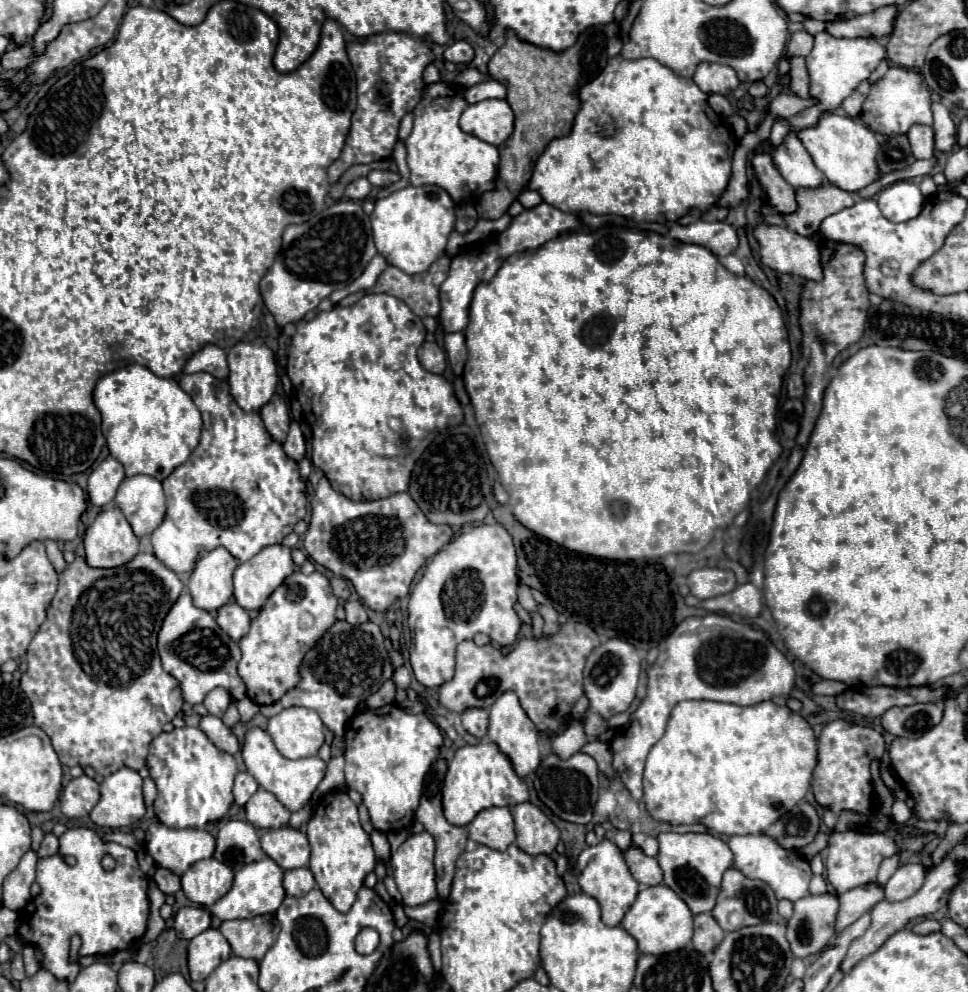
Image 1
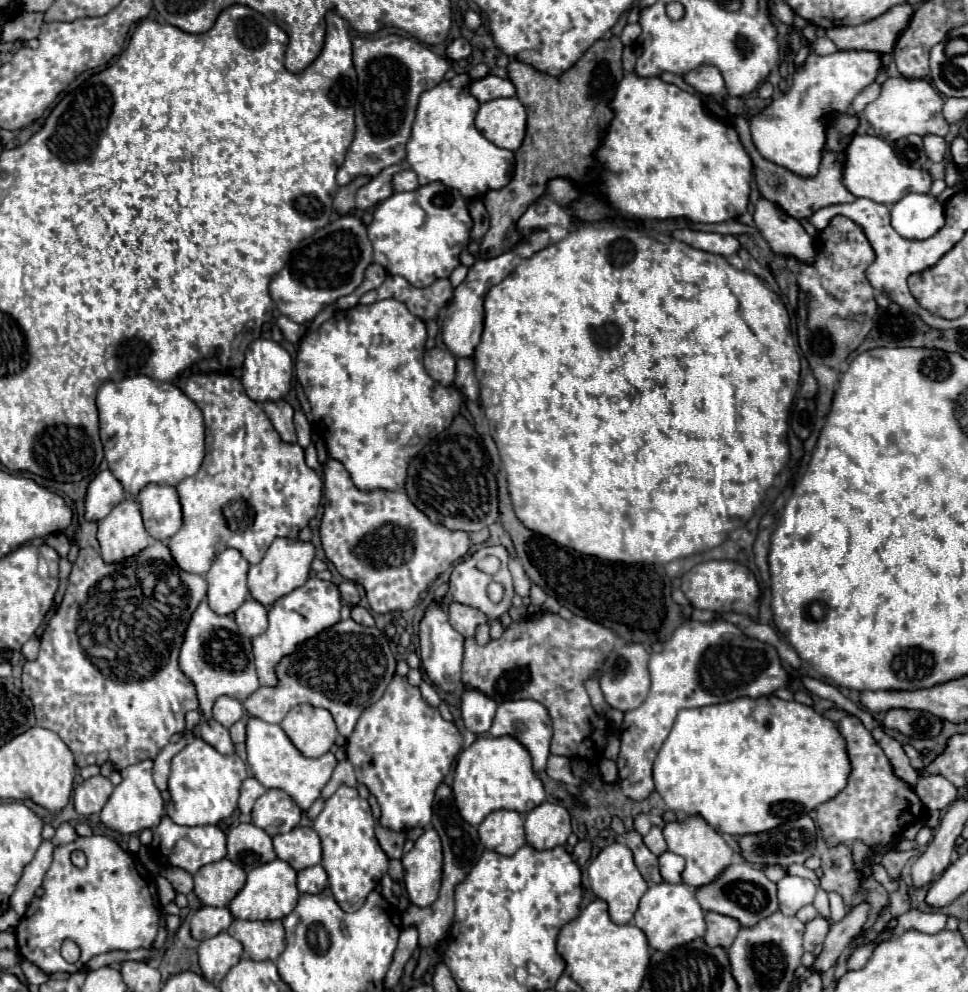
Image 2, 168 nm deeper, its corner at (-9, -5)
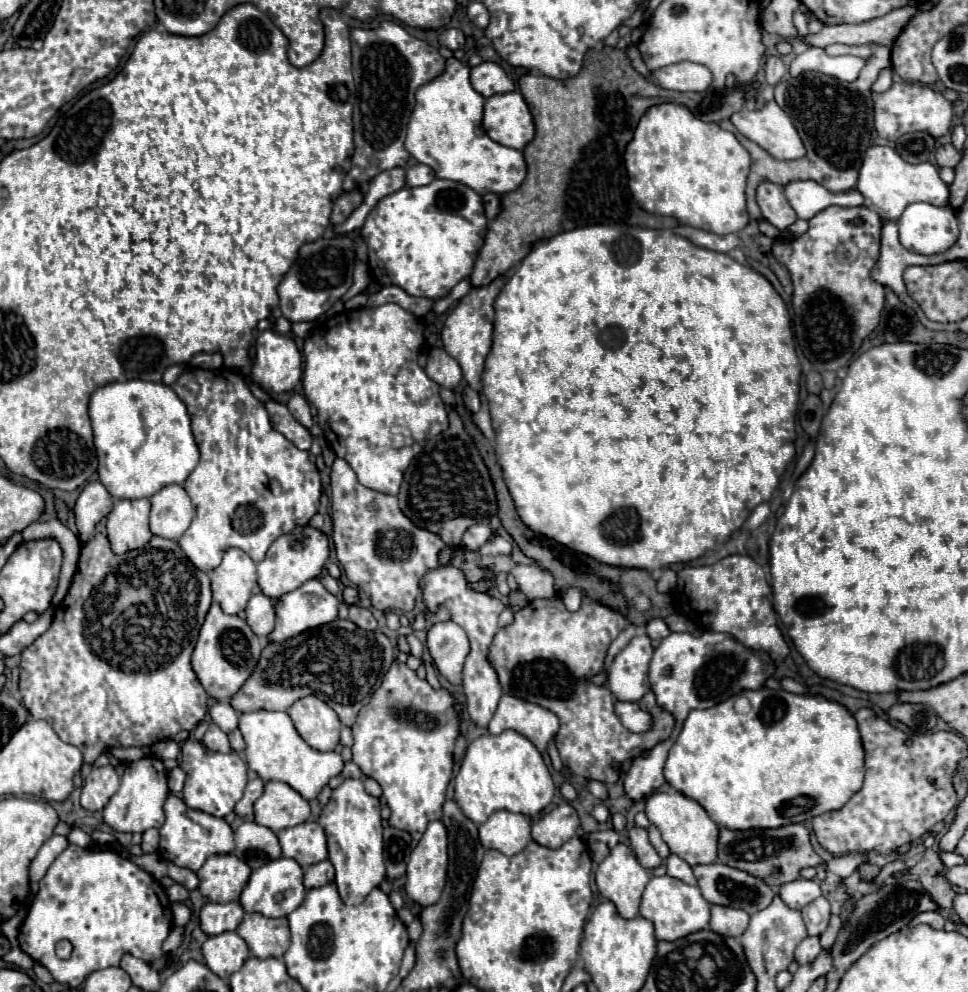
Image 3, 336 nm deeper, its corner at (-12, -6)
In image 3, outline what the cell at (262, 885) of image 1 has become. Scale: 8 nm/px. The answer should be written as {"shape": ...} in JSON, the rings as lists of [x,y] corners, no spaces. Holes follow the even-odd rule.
{"shape":[[[282,856],[252,872],[252,876],[240,896],[240,904],[244,906],[246,912],[260,912],[268,918],[282,918],[282,916],[288,916],[290,912],[294,912],[302,904],[304,896],[306,896],[306,888],[302,884],[300,864],[296,864],[296,860]]]}

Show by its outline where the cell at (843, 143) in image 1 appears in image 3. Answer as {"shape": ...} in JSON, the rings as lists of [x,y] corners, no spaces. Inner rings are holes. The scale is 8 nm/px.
{"shape":[[[870,146],[860,168],[858,192],[888,220],[898,222],[904,208],[912,202],[928,202],[934,206],[948,206],[948,184],[938,176],[938,168],[930,162],[908,164],[894,148]]]}

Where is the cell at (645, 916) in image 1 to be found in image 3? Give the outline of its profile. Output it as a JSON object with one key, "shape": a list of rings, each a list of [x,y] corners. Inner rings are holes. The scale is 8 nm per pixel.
{"shape":[[[652,876],[644,894],[640,914],[654,922],[658,940],[678,940],[692,932],[698,932],[710,922],[710,904],[704,900],[698,886],[684,884],[672,876]]]}

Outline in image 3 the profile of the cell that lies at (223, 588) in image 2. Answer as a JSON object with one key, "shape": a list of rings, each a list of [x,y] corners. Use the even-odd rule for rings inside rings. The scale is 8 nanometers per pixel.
{"shape":[[[226,550],[222,564],[212,570],[212,594],[226,614],[240,614],[256,588],[256,564],[238,550]]]}

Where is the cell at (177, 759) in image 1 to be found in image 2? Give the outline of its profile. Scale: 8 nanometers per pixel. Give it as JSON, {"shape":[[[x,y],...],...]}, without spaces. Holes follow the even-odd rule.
{"shape":[[[197,737],[191,745],[183,747],[171,761],[169,775],[169,795],[171,799],[165,805],[169,819],[177,825],[217,825],[219,821],[233,815],[237,809],[239,787],[247,779],[245,763],[233,755],[221,755],[215,747]]]}

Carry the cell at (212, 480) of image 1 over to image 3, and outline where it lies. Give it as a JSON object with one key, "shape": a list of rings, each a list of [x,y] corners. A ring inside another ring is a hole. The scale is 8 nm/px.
{"shape":[[[190,368],[180,374],[180,378],[172,384],[172,390],[186,404],[192,420],[192,434],[200,450],[200,462],[184,482],[184,490],[196,506],[196,518],[180,538],[180,548],[188,560],[204,572],[214,570],[228,548],[244,550],[254,562],[264,560],[266,550],[280,534],[290,532],[294,526],[308,524],[308,520],[318,512],[320,474],[314,458],[308,452],[298,450],[294,444],[288,444],[288,440],[272,428],[264,402],[250,392],[248,382],[240,374],[224,368]]]}

